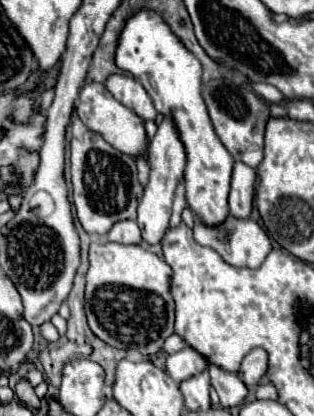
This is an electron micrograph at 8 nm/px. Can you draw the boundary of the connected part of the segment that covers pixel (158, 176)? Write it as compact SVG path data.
M165 118L157 134L149 140L147 144L147 156L149 156L149 166L151 166L151 176L145 186L143 198L137 206L137 224L141 228L141 238L147 244L159 244L161 238L165 236L169 228L169 218L171 218L171 204L175 196L175 188L183 180L183 170L185 170L185 148L177 136L175 124L171 118Z

